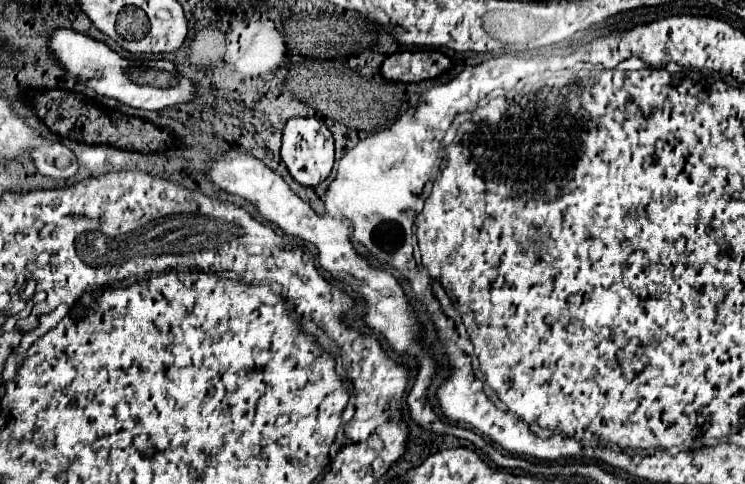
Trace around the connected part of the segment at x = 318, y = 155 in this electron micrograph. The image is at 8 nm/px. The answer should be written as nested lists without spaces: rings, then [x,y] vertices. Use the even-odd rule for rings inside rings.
[[[291,118],[283,130],[283,146],[281,146],[283,162],[287,164],[291,176],[303,186],[317,186],[323,182],[333,168],[335,148],[333,136],[329,128],[317,118]]]

